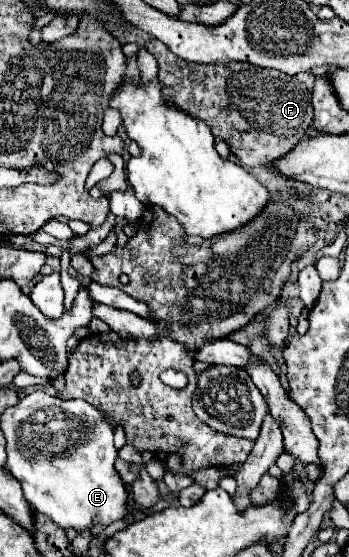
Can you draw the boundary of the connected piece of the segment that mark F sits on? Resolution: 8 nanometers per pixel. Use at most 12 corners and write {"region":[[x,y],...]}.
{"region":[[157,42],[163,98],[241,166],[311,128],[315,76],[191,64]]}

